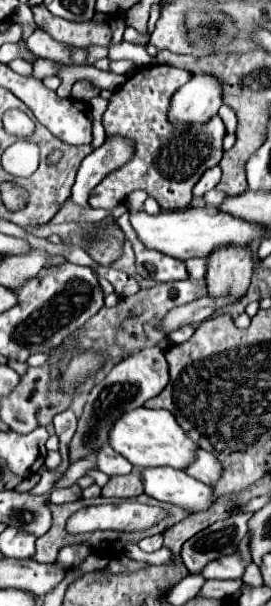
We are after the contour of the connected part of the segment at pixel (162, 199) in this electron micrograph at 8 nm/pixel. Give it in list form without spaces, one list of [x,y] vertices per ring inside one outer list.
[[[156,64],[150,68],[140,68],[136,70],[112,96],[108,102],[108,108],[102,116],[102,124],[106,130],[106,138],[110,140],[112,136],[122,136],[126,140],[130,140],[134,144],[134,156],[132,160],[128,160],[122,168],[110,172],[98,186],[96,190],[92,190],[92,198],[88,200],[92,208],[106,208],[112,210],[114,206],[118,206],[132,190],[146,190],[148,196],[156,198],[158,204],[162,206],[162,210],[178,210],[178,208],[186,208],[192,200],[192,188],[194,184],[200,180],[200,174],[204,174],[204,170],[216,166],[222,158],[222,138],[226,134],[226,128],[222,124],[222,120],[216,116],[212,118],[212,122],[200,124],[200,126],[172,126],[166,118],[166,110],[168,110],[168,102],[170,96],[188,82],[188,72],[186,70],[178,70],[174,66],[164,66],[164,64]]]

